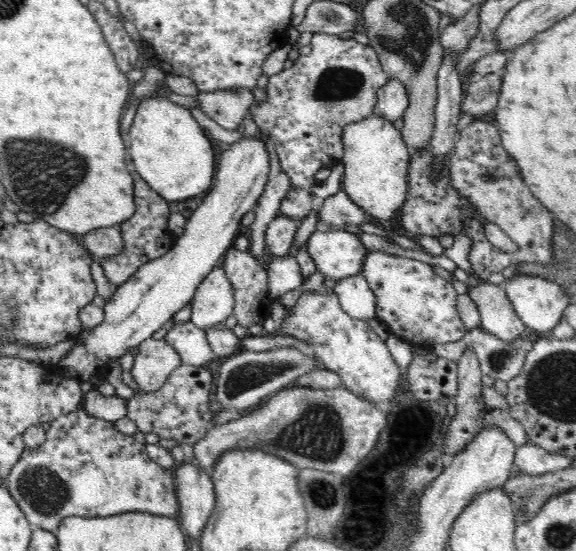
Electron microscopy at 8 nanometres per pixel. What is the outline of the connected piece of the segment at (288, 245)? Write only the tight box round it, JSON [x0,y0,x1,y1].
[265,212,298,258]

